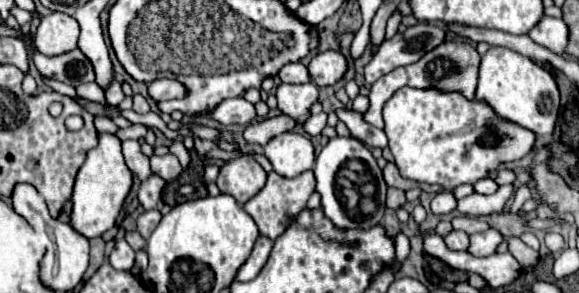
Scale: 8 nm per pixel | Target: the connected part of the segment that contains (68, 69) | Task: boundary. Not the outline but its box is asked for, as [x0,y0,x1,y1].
[33,48,95,88]

